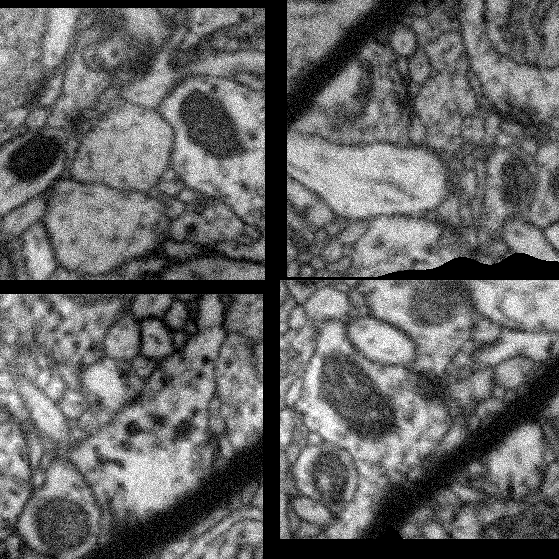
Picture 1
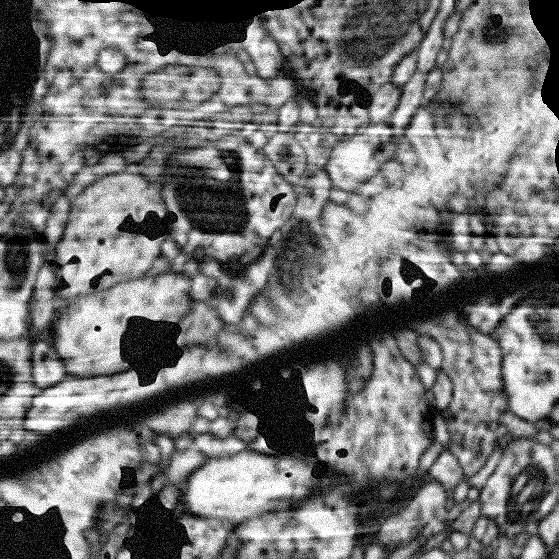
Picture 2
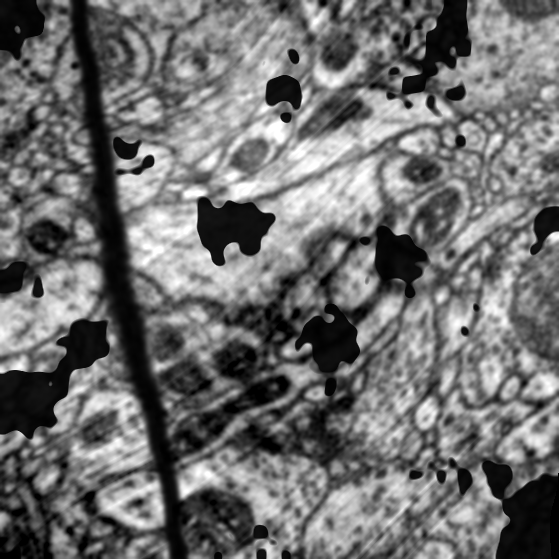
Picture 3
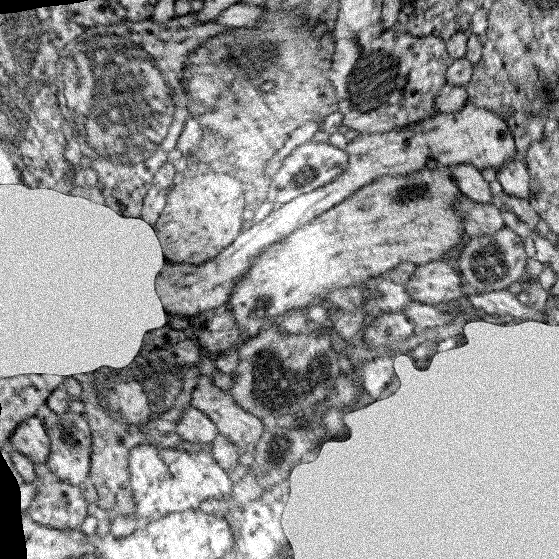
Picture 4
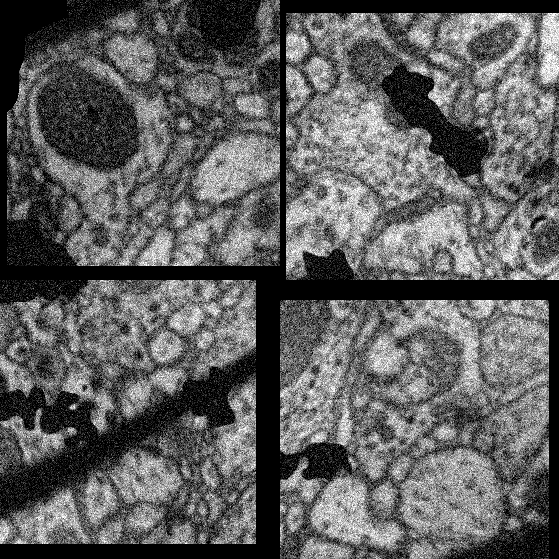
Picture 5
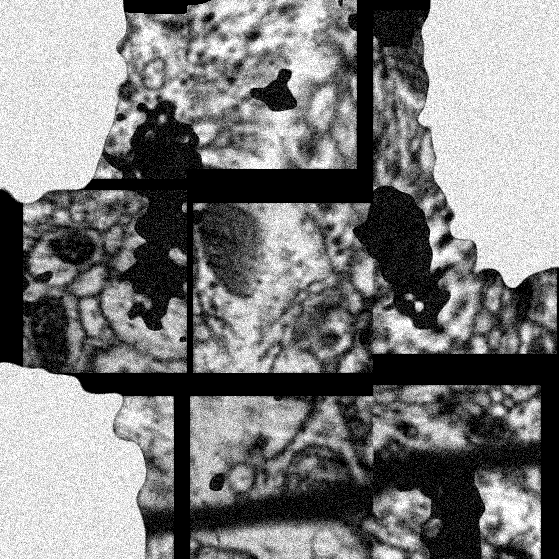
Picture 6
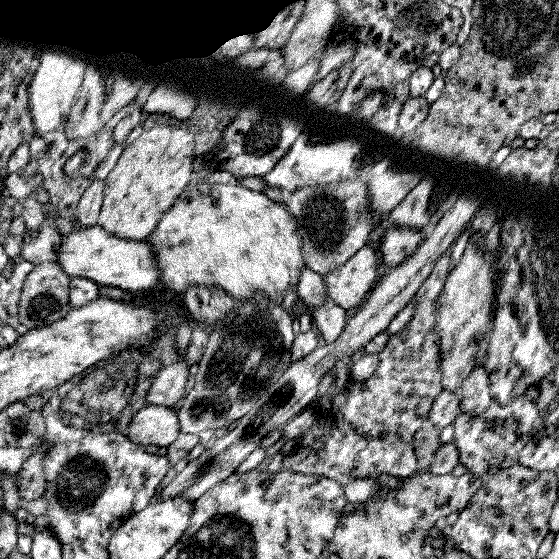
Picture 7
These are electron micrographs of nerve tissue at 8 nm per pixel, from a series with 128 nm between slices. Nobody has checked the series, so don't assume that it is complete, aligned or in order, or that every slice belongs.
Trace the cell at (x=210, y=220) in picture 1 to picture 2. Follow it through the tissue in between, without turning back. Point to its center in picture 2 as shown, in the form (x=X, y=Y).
(x=200, y=326)

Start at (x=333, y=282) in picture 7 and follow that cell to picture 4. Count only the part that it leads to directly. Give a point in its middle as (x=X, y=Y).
(x=436, y=285)

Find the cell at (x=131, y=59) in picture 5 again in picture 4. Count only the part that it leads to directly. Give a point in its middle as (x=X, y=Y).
(x=197, y=428)

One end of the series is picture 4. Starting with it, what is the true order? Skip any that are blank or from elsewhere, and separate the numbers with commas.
4, 3, 7, 5, 2, 6, 1

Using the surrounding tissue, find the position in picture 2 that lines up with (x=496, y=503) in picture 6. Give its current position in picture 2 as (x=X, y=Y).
(x=524, y=386)

